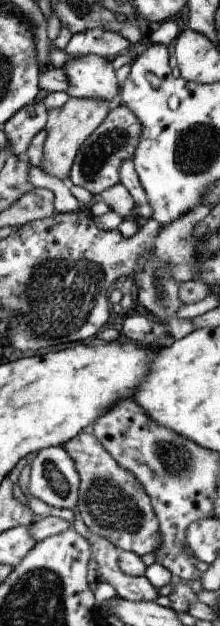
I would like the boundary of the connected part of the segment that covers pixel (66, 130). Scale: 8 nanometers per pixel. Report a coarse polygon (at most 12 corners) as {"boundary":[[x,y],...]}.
{"boundary":[[101,99],[48,111],[43,175],[69,182],[81,145],[109,115]]}

